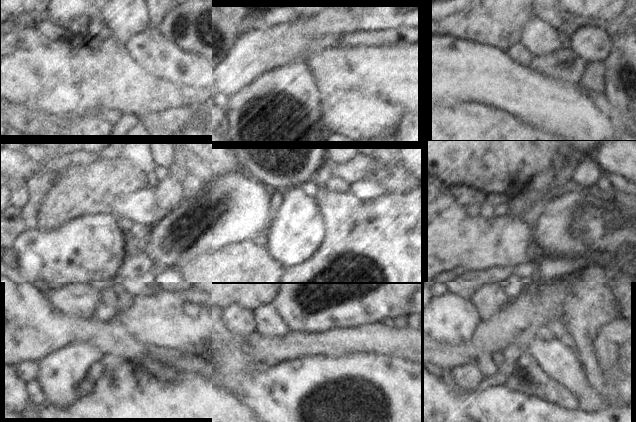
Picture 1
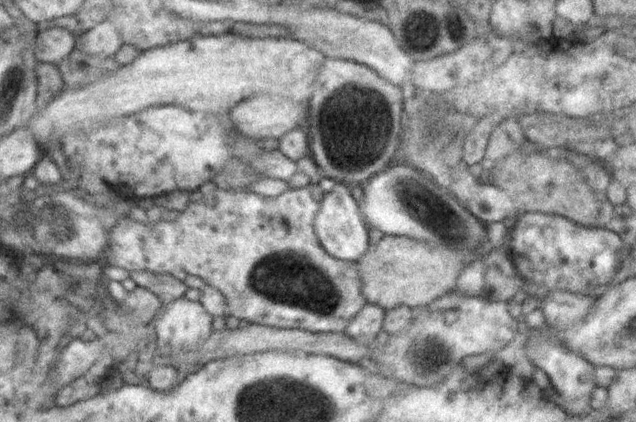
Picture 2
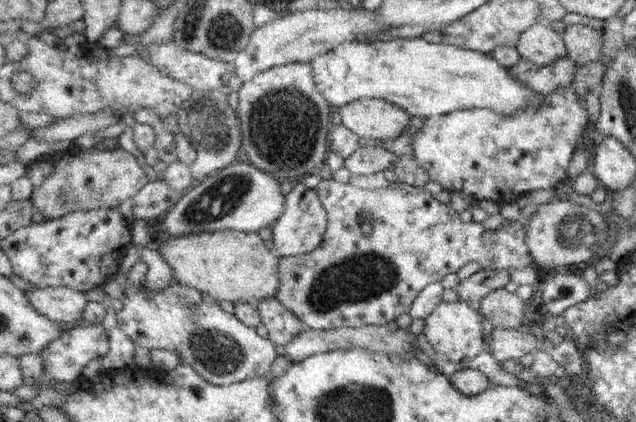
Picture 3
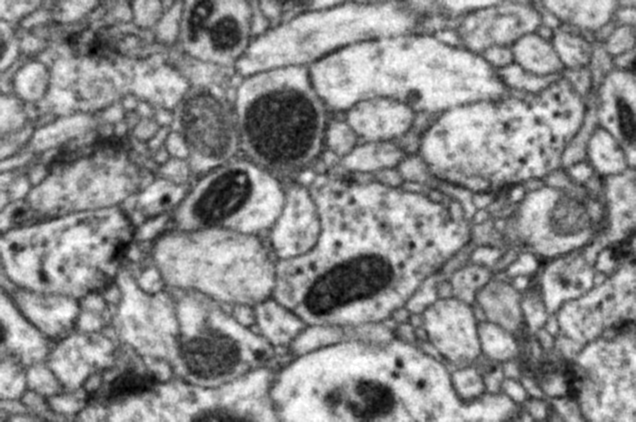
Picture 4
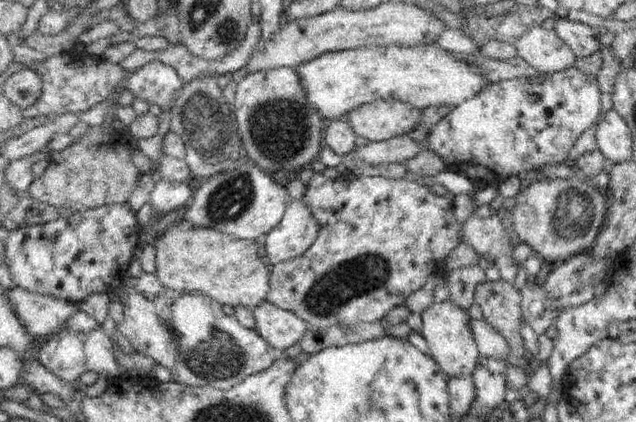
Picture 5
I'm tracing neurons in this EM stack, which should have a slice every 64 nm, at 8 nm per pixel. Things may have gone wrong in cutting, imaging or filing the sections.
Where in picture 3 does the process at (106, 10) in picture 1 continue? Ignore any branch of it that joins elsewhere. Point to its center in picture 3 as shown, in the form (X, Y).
(139, 15)

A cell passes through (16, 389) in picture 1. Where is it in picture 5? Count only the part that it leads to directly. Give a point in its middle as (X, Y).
(2, 366)

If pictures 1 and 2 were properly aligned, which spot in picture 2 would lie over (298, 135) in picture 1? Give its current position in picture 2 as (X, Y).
(332, 131)

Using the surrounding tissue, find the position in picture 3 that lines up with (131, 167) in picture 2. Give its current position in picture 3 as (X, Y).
(504, 173)

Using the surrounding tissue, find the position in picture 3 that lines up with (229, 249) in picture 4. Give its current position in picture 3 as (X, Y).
(228, 246)

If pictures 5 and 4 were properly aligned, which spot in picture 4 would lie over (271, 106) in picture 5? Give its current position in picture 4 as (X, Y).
(271, 104)

